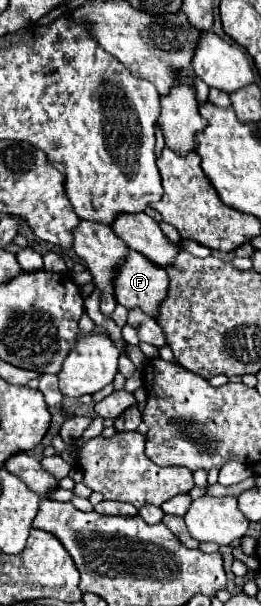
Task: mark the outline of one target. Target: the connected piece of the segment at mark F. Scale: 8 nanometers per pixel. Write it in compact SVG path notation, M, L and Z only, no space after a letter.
M130 249L130 253L126 255L126 265L122 265L122 269L118 269L118 277L114 277L116 301L120 305L124 305L126 309L140 307L144 313L156 317L158 303L166 297L166 289L168 289L166 271L158 269L158 265L154 265L152 261L146 261L146 257L142 257L142 253L134 253Z

